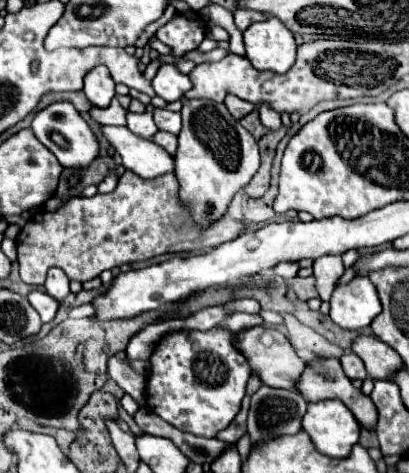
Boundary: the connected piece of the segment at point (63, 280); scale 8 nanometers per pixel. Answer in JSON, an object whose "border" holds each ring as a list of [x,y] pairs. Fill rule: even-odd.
{"border":[[[53,267],[49,273],[47,273],[47,281],[45,281],[45,289],[51,297],[55,297],[57,301],[63,301],[71,289],[69,289],[69,277],[65,275],[63,269],[59,267]]]}

